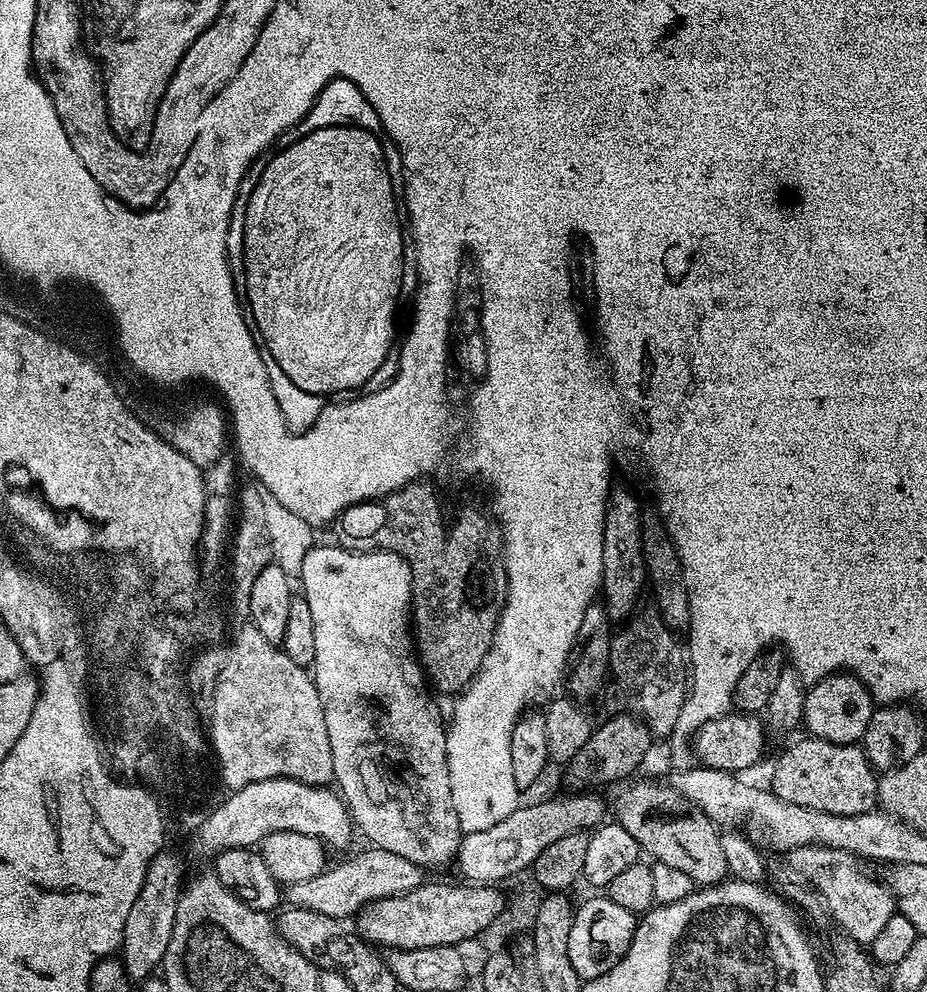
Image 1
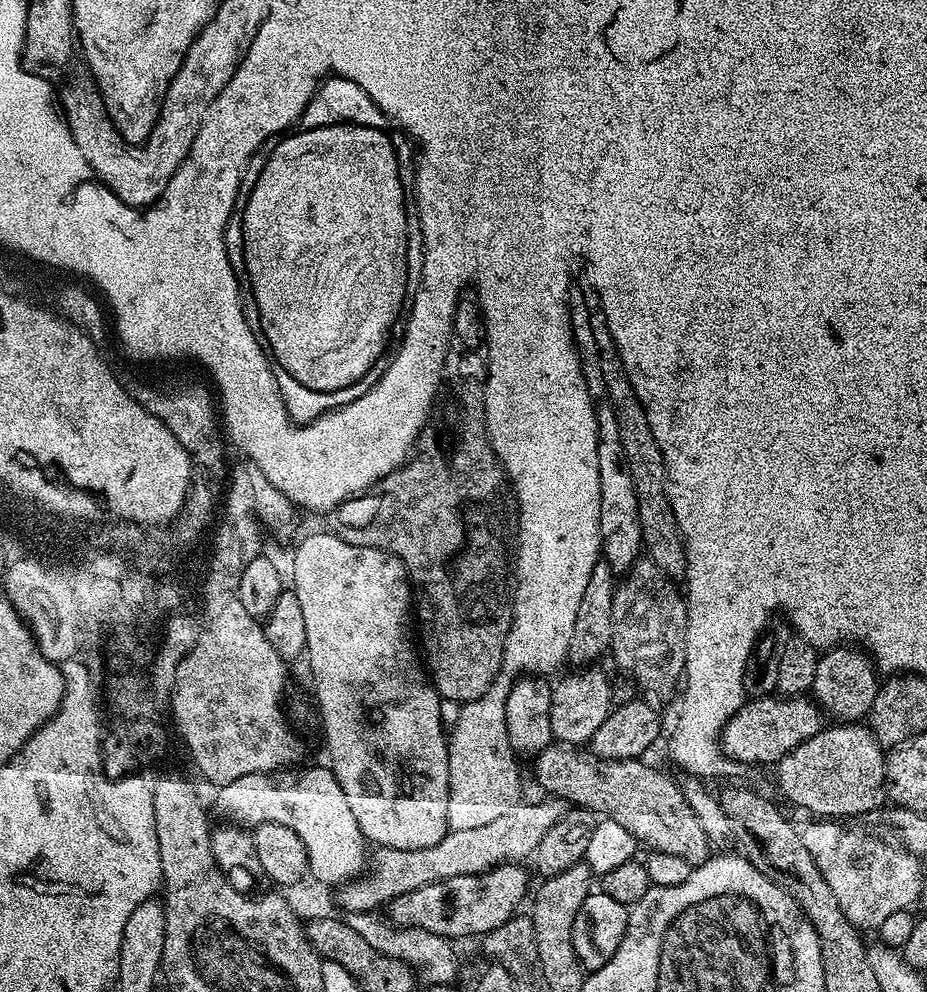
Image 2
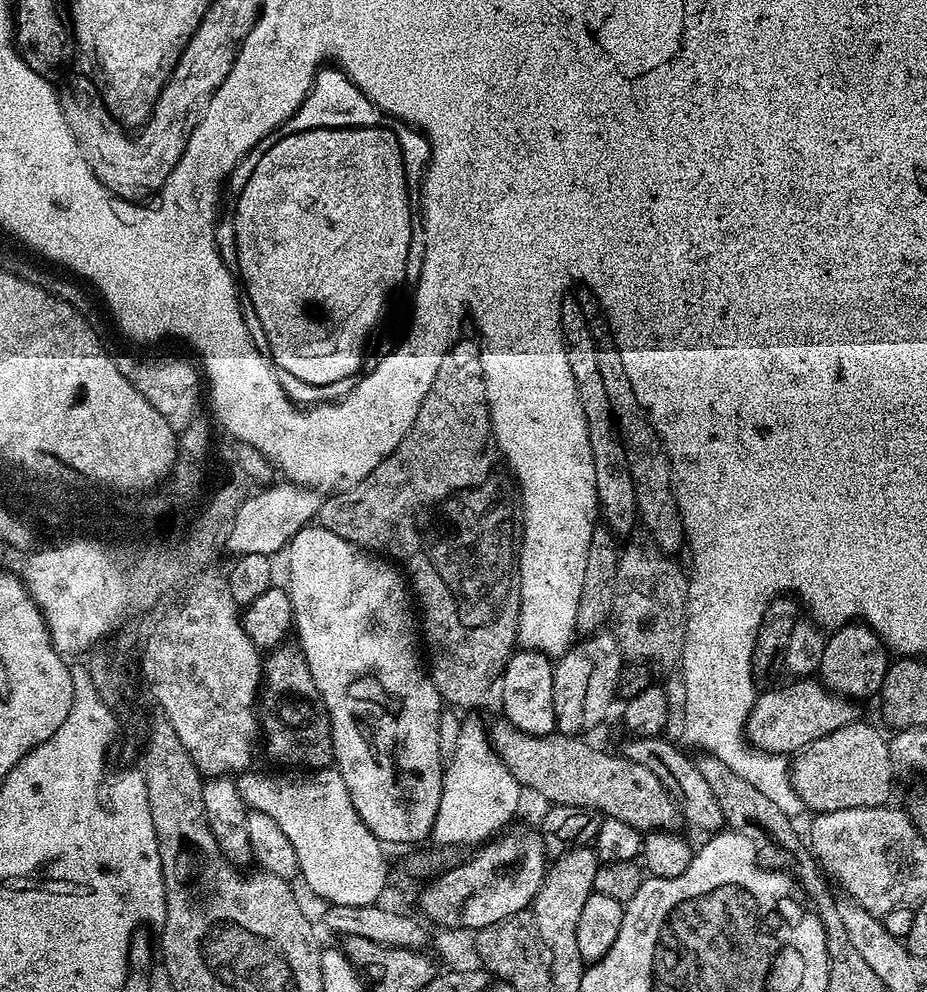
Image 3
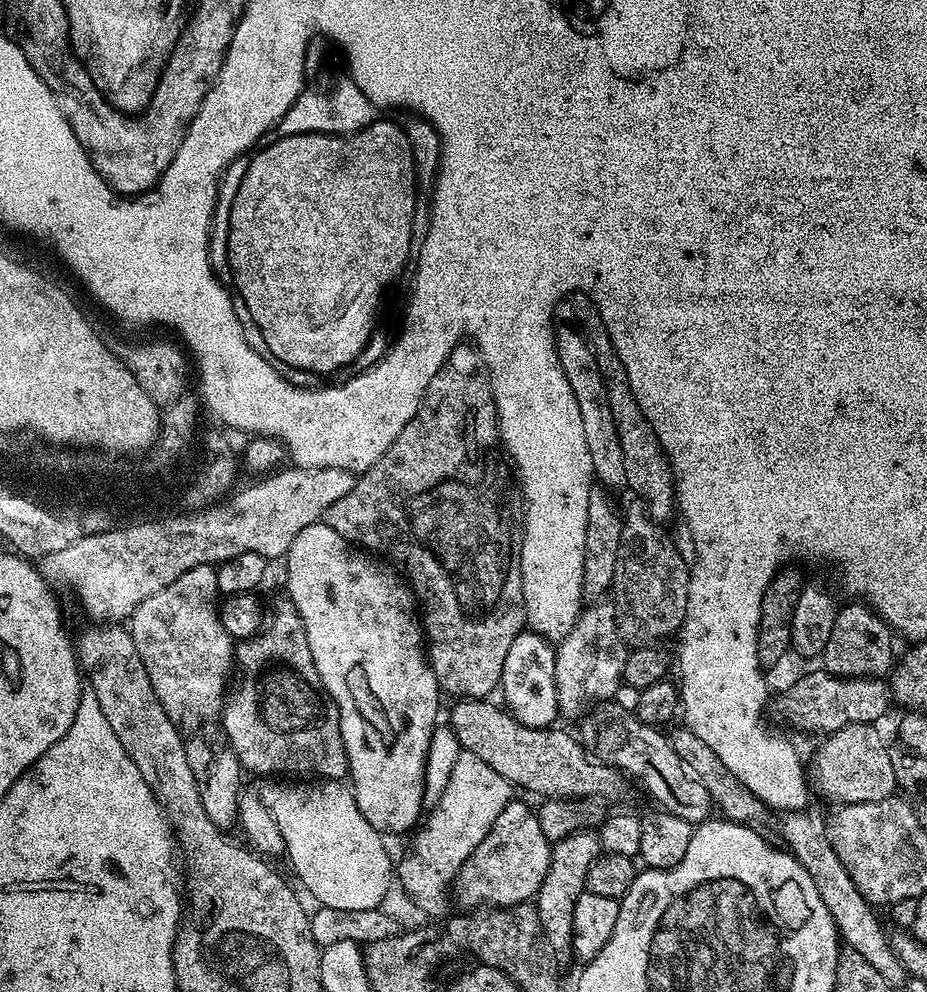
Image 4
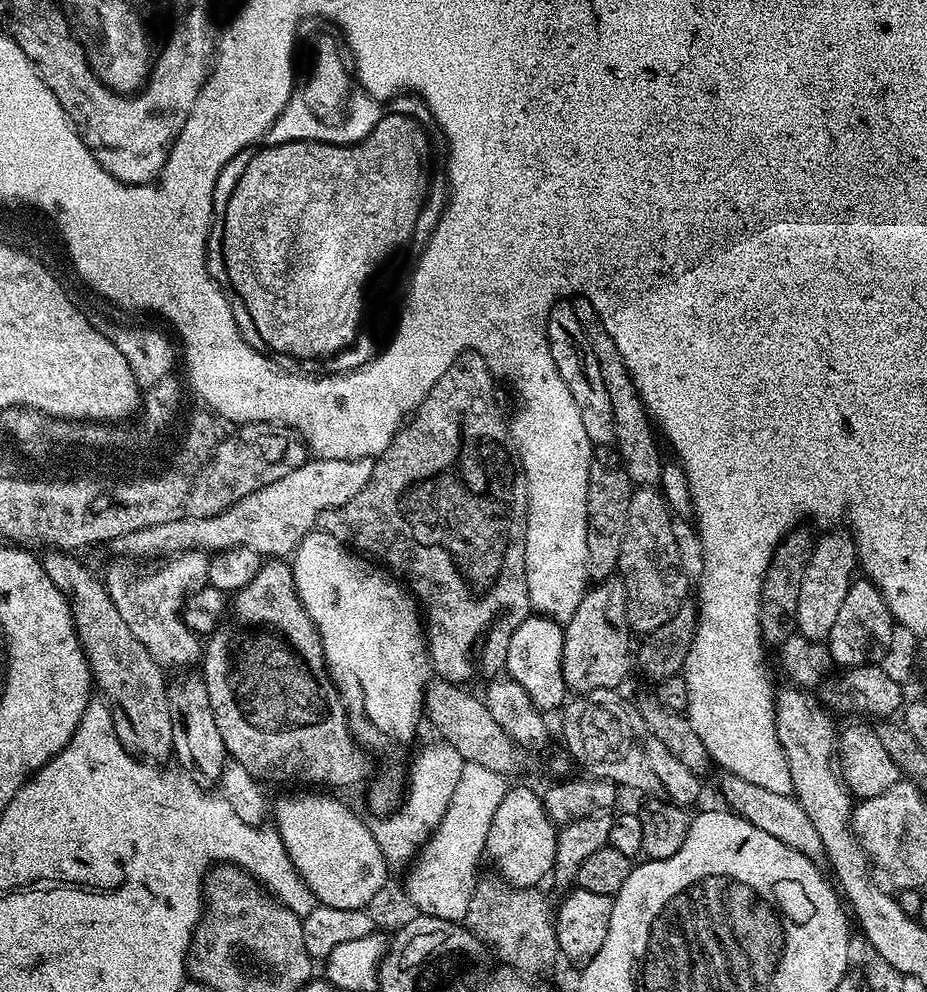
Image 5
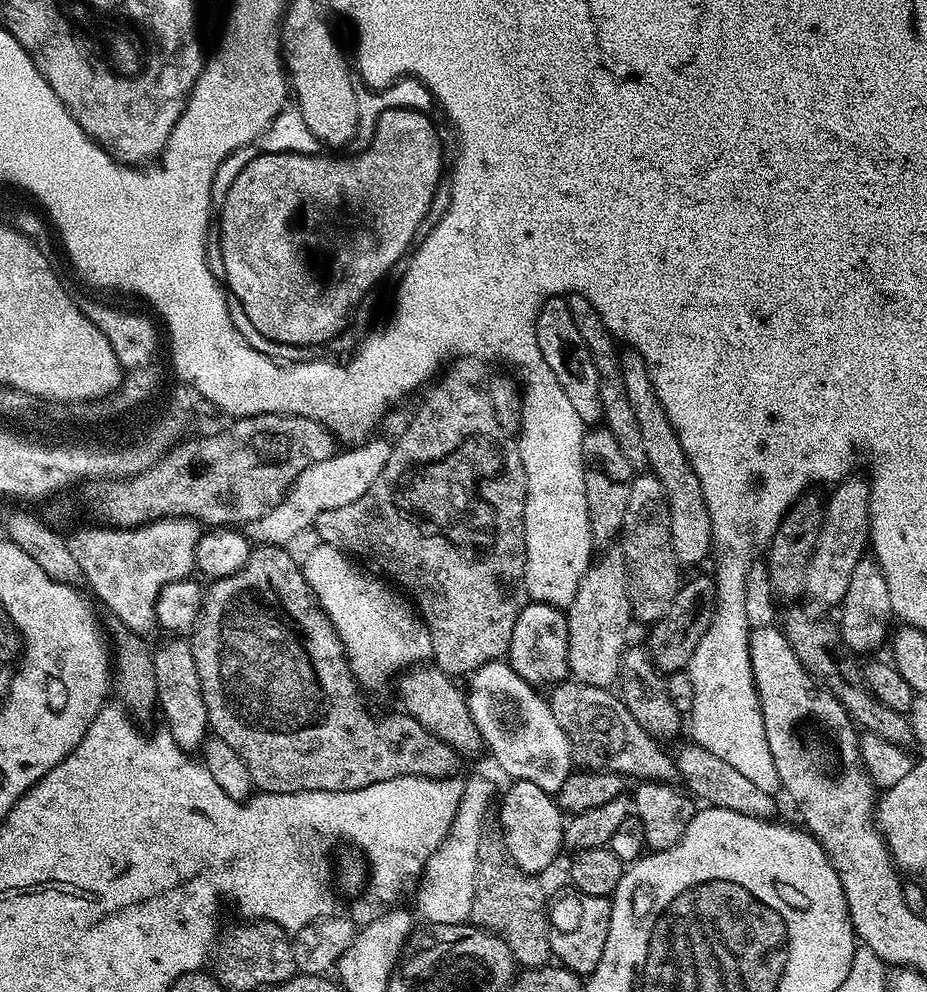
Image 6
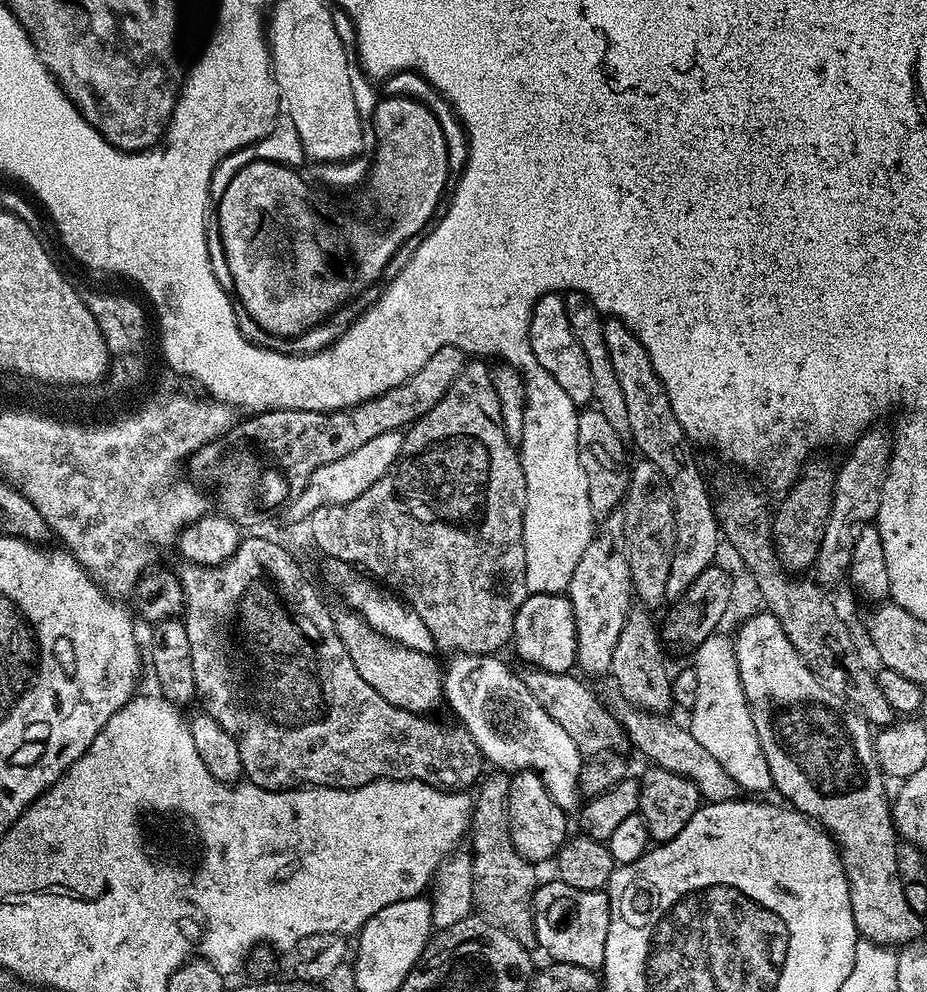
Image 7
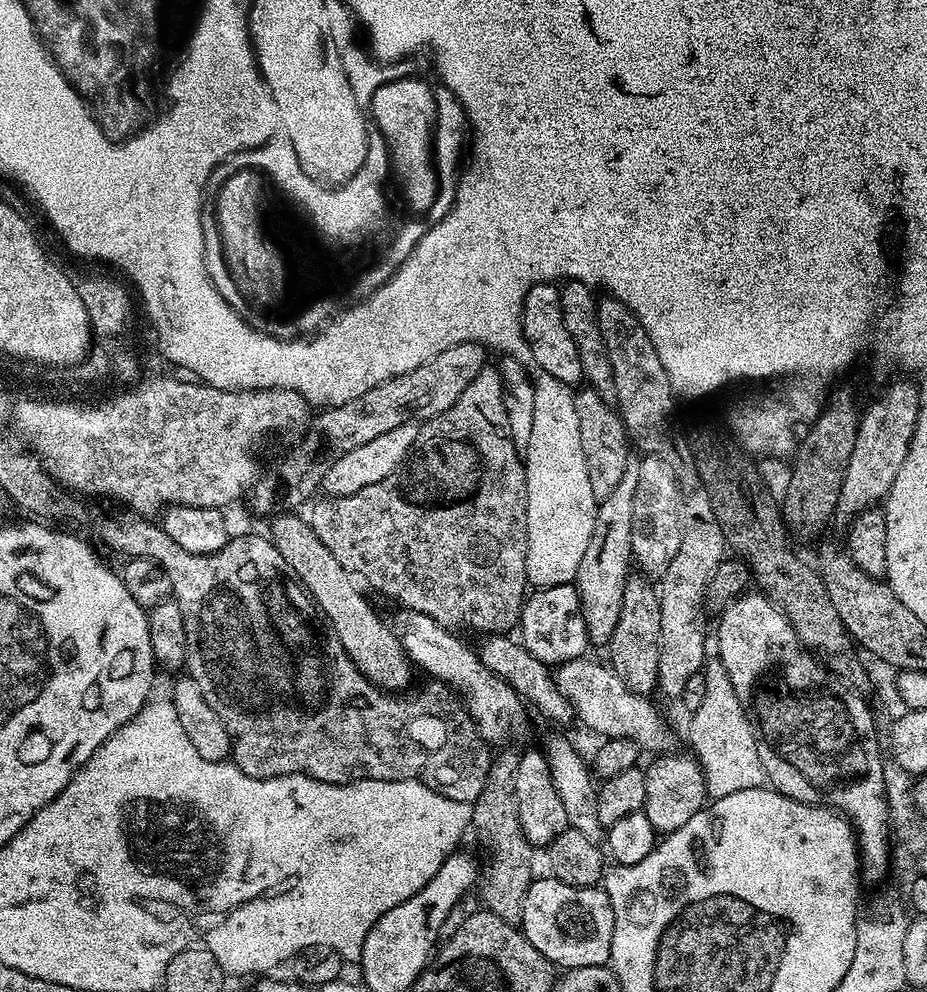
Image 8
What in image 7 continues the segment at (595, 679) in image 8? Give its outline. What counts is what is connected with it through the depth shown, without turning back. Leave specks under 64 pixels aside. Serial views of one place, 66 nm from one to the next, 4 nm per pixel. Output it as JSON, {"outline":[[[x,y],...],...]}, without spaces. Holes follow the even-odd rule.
{"outline":[[[625,707],[624,713],[619,713],[618,719],[626,733],[626,740],[632,743],[642,755],[657,768],[665,768],[676,774],[682,774],[698,786],[701,797],[707,803],[717,804],[727,800],[735,800],[741,795],[742,789],[722,770],[722,764],[713,758],[708,751],[692,736],[687,727],[684,728],[667,715],[654,712],[643,712],[640,708]]]}

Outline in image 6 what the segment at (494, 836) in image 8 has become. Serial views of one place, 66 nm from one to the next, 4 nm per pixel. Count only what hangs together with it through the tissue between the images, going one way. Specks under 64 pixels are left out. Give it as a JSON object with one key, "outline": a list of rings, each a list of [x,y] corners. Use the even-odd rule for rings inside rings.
{"outline":[[[485,835],[478,842],[478,862],[474,874],[474,906],[471,923],[493,932],[514,954],[521,969],[545,967],[553,959],[548,937],[548,909],[541,877],[524,872],[512,861],[503,839]]]}

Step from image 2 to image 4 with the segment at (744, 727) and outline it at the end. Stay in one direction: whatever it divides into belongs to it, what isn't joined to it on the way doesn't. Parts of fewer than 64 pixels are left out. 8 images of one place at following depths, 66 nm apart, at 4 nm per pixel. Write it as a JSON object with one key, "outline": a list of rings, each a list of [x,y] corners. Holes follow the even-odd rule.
{"outline":[[[808,670],[788,692],[781,692],[771,701],[770,712],[780,724],[801,728],[804,732],[831,734],[851,724],[875,725],[893,703],[889,685],[871,676],[836,676],[827,670]]]}

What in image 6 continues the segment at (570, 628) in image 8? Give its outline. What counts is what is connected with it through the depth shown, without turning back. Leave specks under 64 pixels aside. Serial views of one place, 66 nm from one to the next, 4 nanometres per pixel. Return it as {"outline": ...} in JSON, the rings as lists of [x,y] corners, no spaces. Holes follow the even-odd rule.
{"outline":[[[529,602],[525,604],[518,622],[514,622],[514,634],[510,634],[510,646],[506,663],[527,684],[555,686],[569,679],[568,671],[568,618],[561,609],[549,604]]]}

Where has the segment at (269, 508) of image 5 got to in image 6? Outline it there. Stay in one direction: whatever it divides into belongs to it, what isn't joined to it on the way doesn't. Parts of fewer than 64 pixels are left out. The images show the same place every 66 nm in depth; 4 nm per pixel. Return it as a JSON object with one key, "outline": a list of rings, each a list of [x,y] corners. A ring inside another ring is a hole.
{"outline":[[[370,438],[357,443],[349,447],[352,448],[349,452],[340,450],[322,462],[314,462],[314,466],[306,466],[306,470],[298,474],[282,499],[263,518],[251,522],[251,539],[260,544],[291,545],[295,536],[302,535],[307,528],[309,531],[315,525],[322,510],[338,510],[338,506],[346,506],[349,502],[354,502],[354,498],[362,498],[362,494],[366,494],[366,490],[374,486],[378,474],[382,474],[386,461],[390,458],[392,444],[376,439]]]}

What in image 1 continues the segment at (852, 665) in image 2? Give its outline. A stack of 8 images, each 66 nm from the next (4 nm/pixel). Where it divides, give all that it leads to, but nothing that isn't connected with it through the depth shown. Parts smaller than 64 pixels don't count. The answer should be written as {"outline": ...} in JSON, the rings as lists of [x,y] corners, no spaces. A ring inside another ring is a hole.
{"outline":[[[832,672],[805,691],[804,715],[802,728],[809,737],[835,744],[854,744],[863,741],[866,726],[874,711],[872,695],[857,676],[849,672]]]}

